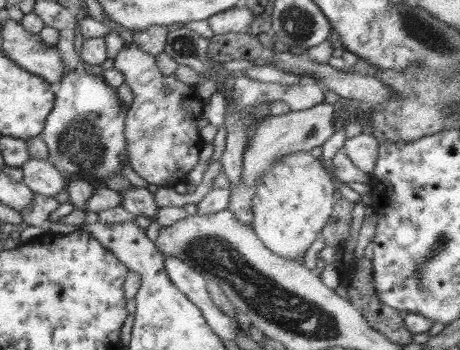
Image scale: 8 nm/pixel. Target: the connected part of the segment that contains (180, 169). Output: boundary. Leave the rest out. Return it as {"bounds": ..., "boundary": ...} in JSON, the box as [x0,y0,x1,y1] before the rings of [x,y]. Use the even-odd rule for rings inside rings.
{"bounds":[114,43,203,186],"boundary":[[[134,43],[120,49],[116,57],[114,58],[114,68],[119,72],[124,74],[124,84],[128,84],[128,87],[132,90],[133,93],[133,102],[130,104],[130,107],[127,109],[127,116],[125,119],[125,130],[124,135],[127,143],[127,159],[129,164],[132,166],[132,169],[139,175],[142,176],[149,184],[153,183],[157,186],[172,186],[178,185],[182,182],[187,182],[187,175],[198,165],[198,155],[200,155],[200,150],[203,144],[203,141],[200,137],[200,132],[198,131],[198,113],[199,113],[199,101],[195,95],[195,85],[183,84],[175,75],[167,76],[164,75],[157,66],[155,56],[142,51]]]}

